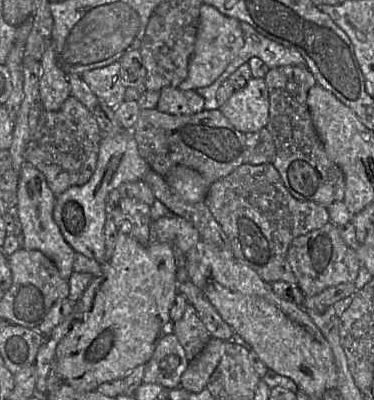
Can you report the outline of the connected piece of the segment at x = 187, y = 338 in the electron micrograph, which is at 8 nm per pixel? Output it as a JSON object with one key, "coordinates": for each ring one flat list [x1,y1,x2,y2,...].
{"coordinates":[[189,302,182,318,172,324,172,332,184,348,189,362,202,352,212,337,199,318,194,306]]}

